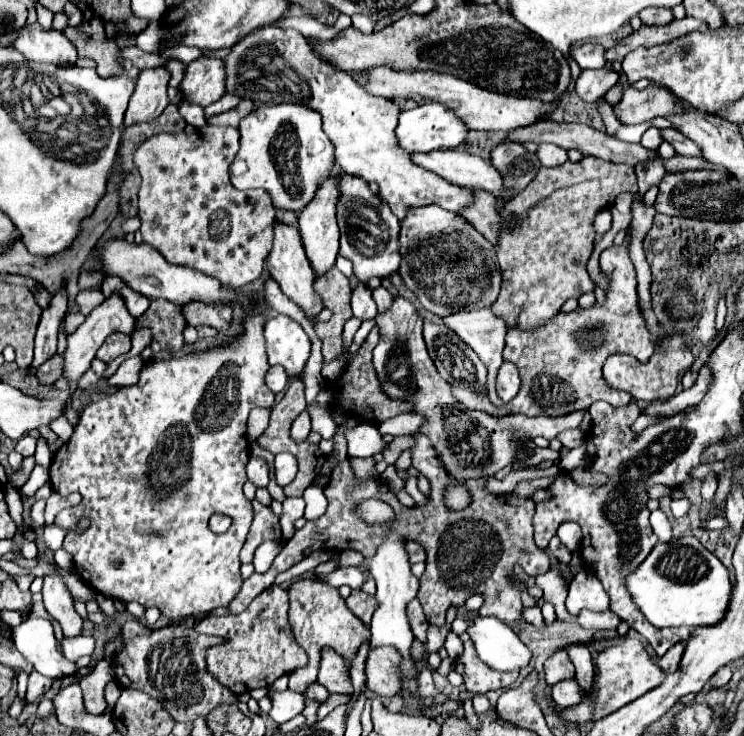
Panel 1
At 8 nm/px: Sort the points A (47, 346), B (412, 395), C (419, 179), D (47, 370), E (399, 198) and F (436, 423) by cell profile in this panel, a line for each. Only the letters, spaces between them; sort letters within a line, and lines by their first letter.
A
B F
C E
D

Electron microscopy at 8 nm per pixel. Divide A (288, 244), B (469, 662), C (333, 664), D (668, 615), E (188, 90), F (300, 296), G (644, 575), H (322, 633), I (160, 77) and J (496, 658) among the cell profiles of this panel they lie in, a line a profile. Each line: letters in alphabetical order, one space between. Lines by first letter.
A F
B
C
D G
E
H
I
J

